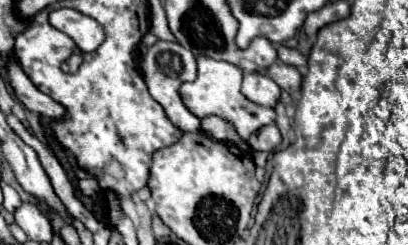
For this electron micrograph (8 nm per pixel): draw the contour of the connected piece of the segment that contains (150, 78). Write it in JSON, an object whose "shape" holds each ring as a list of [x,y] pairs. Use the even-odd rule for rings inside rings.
{"shape":[[[159,40],[159,42],[155,42],[155,44],[147,50],[147,54],[145,54],[143,62],[141,62],[141,74],[143,74],[143,78],[145,78],[145,84],[147,84],[149,92],[151,92],[151,96],[163,106],[165,116],[167,116],[181,132],[197,132],[197,130],[199,130],[199,118],[193,116],[193,114],[185,108],[185,104],[181,102],[181,98],[179,98],[179,86],[181,86],[183,82],[189,82],[189,80],[195,80],[195,78],[197,78],[195,56],[193,56],[187,48],[183,48],[181,44]]]}

